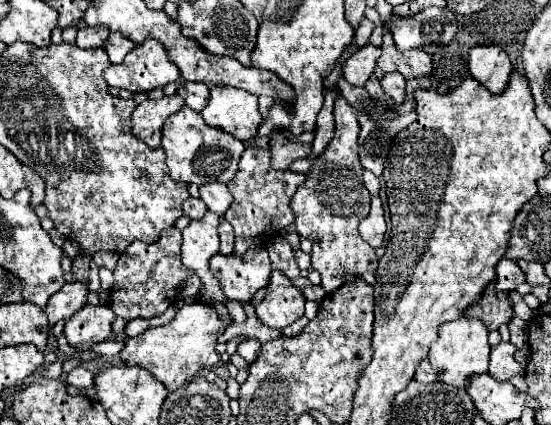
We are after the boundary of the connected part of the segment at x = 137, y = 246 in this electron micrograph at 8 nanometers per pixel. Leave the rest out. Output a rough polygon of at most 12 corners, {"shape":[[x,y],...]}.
{"shape":[[182,235],[132,243],[114,269],[112,333],[162,315],[194,275]]}

